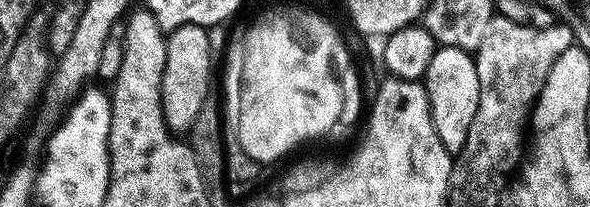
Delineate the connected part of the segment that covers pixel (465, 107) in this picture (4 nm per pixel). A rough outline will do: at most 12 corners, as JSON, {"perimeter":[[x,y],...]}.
{"perimeter":[[437,47],[422,83],[442,146],[461,152],[478,114],[473,53]]}

